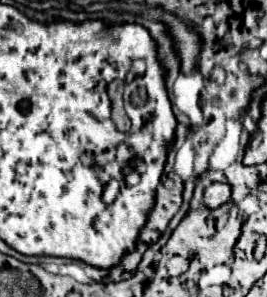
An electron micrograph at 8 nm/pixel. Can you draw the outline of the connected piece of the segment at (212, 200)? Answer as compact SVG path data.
M210 183L204 189L204 205L210 209L220 207L222 203L226 203L230 199L230 191L232 191L232 187L228 183Z

